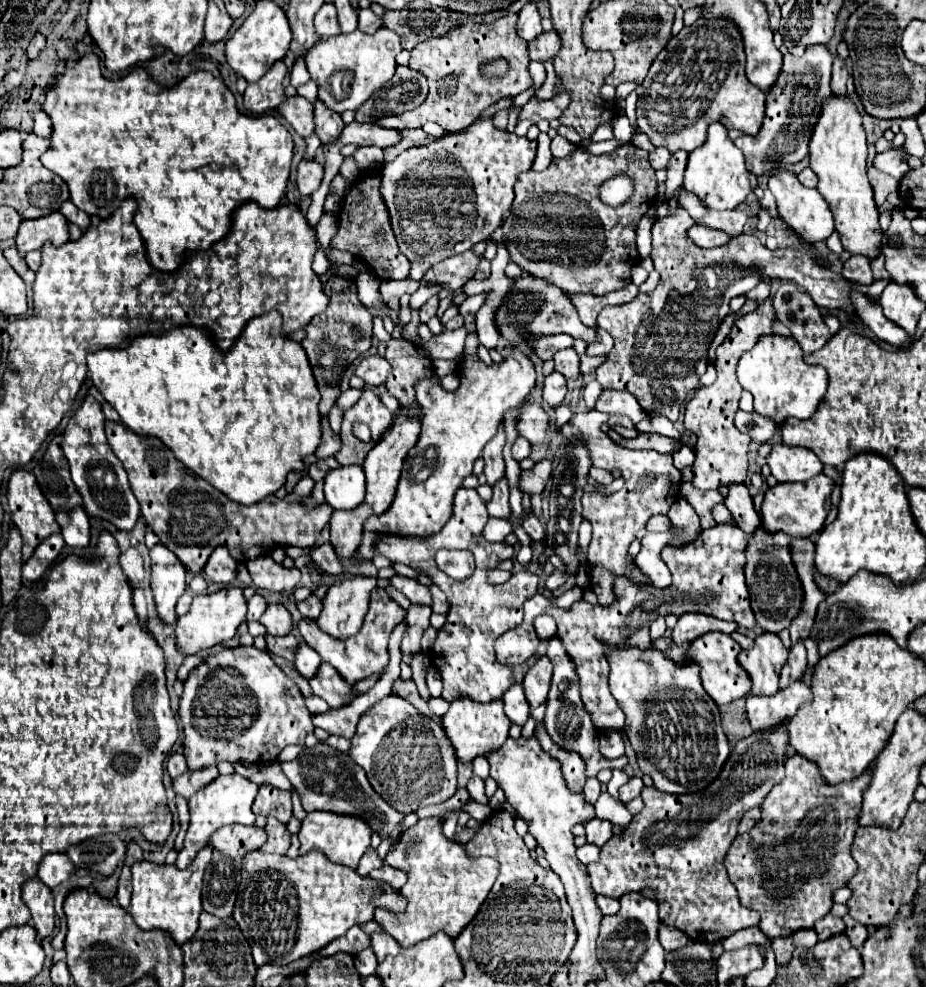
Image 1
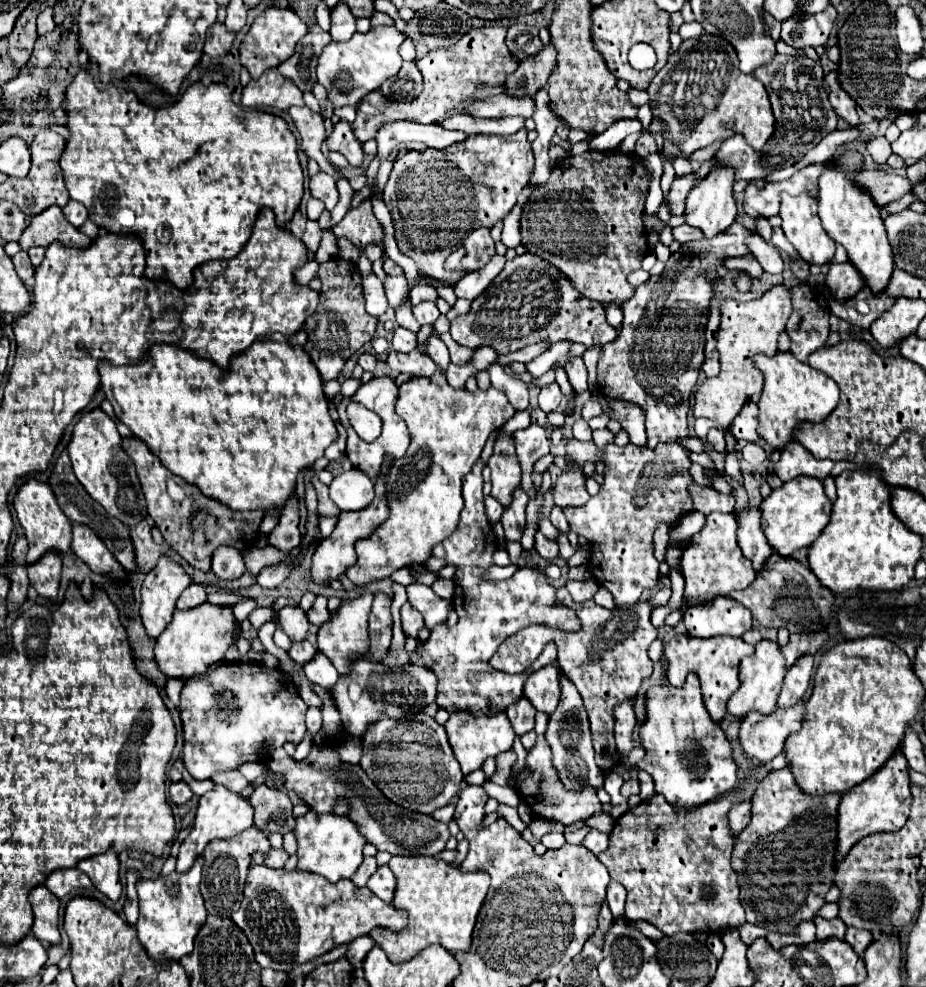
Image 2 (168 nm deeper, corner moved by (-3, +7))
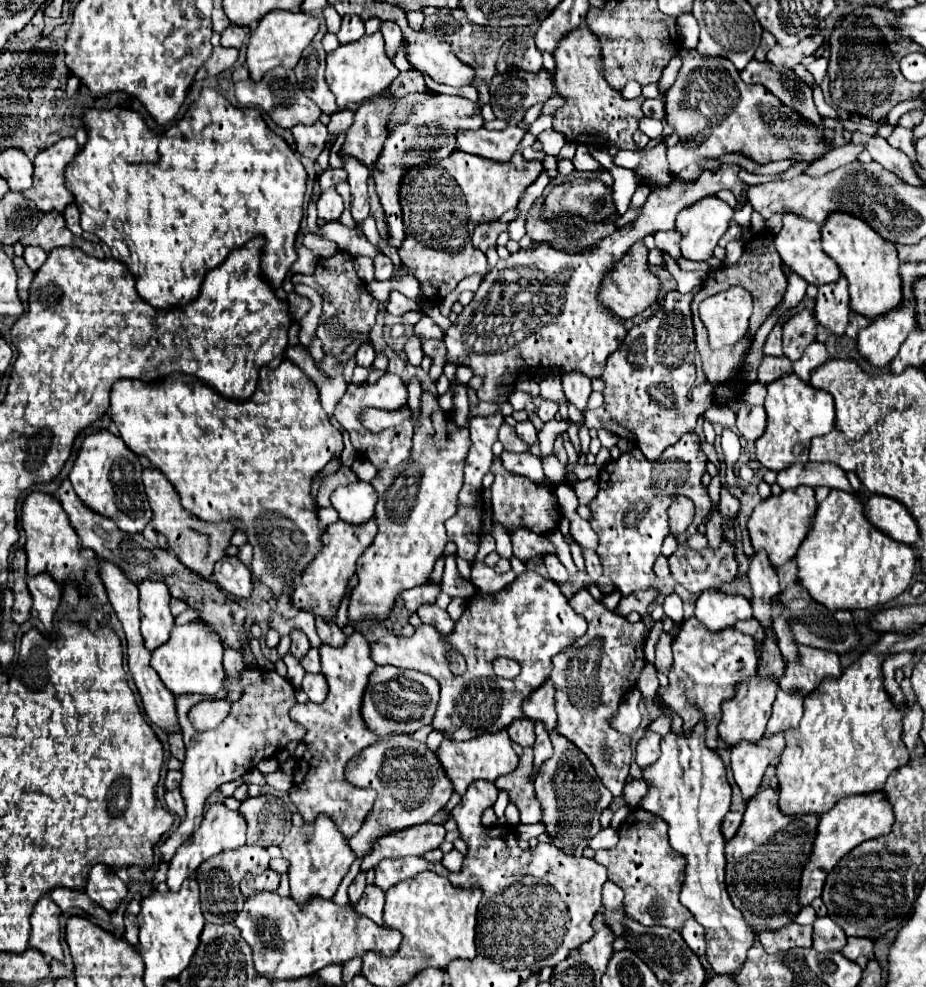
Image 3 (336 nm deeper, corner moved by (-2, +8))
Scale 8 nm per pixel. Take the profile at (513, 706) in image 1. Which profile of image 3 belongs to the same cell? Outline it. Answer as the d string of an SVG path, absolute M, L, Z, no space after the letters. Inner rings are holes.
M520 719L508 727L508 735L514 743L522 747L532 747L534 745L534 723L530 719Z

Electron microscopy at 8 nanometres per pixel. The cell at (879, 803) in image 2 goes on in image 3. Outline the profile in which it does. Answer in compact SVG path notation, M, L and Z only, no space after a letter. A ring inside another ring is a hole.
M882 793L852 795L852 797L840 799L840 803L836 803L832 811L824 813L818 823L816 847L812 847L812 859L808 867L804 867L804 875L800 877L800 903L810 905L816 897L820 897L824 879L832 871L832 867L838 863L838 859L842 859L850 849L854 849L862 841L888 835L892 823L894 823L894 813Z

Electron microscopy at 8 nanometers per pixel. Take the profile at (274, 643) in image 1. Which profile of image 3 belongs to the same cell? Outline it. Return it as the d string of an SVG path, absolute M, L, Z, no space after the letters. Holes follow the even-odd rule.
M310 649L308 655L300 663L302 663L302 667L308 673L320 673L320 655L318 655L318 649Z

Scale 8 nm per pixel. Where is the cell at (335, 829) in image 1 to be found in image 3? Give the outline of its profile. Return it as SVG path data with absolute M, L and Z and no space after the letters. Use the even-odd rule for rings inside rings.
M320 815L312 825L292 827L288 837L280 843L280 851L282 857L290 863L288 867L290 895L296 903L300 903L300 907L308 903L312 897L332 899L340 881L354 863L354 853L348 845L348 839L344 839L344 835L326 815Z

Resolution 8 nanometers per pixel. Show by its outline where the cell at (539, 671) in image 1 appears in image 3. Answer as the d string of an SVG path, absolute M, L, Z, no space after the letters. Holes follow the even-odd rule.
M546 681L538 691L534 691L528 699L522 703L524 717L530 721L544 723L546 731L552 731L556 727L556 709L554 709L554 685L552 681Z

